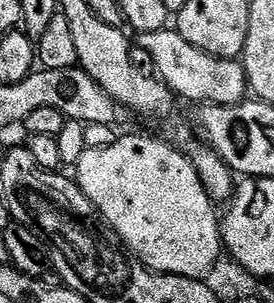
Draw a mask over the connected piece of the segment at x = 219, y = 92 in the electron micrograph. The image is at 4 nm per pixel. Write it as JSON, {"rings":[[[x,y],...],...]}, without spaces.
{"rings":[[[176,30],[163,32],[146,32],[140,37],[141,48],[149,55],[149,60],[154,64],[156,75],[162,84],[167,85],[170,91],[185,100],[198,100],[198,105],[210,104],[240,104],[246,99],[247,85],[245,82],[245,65],[237,60],[220,60],[187,42]]]}

